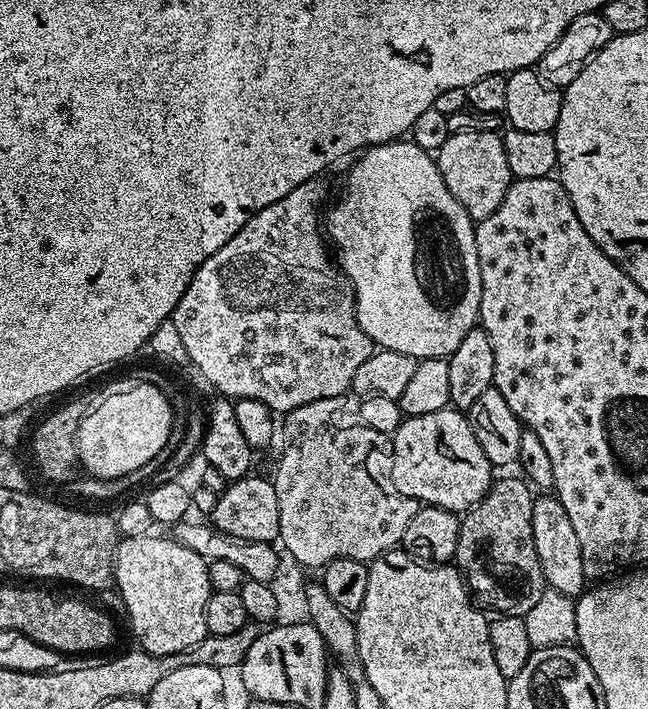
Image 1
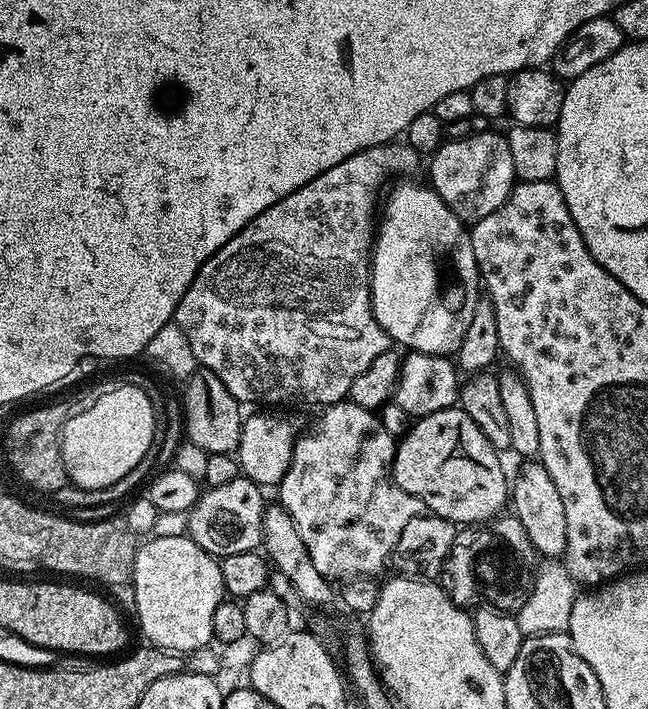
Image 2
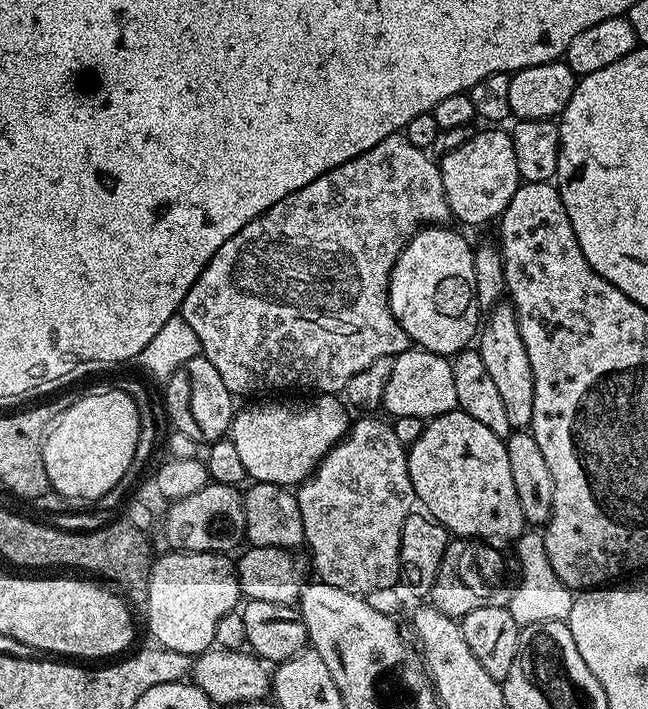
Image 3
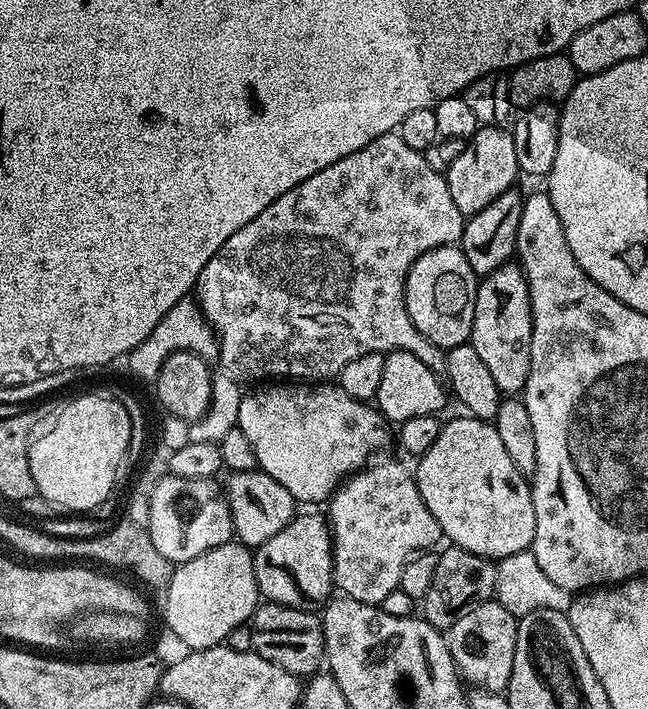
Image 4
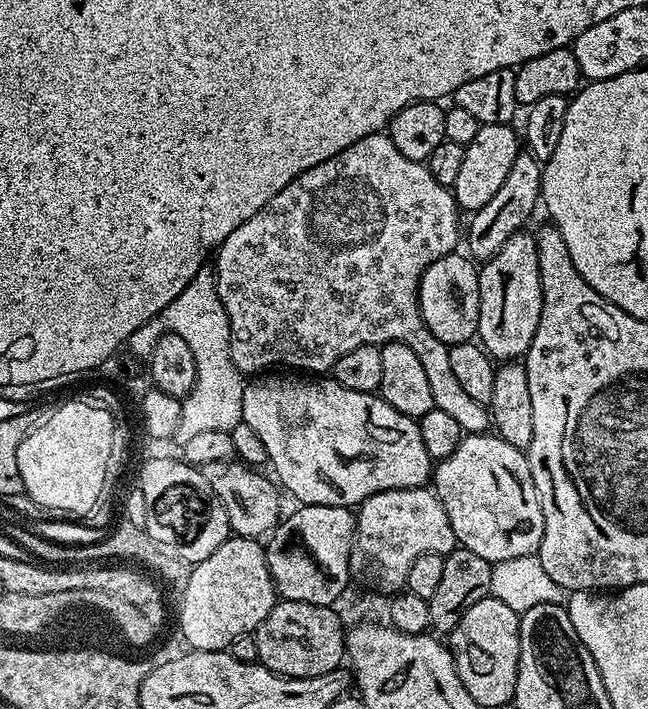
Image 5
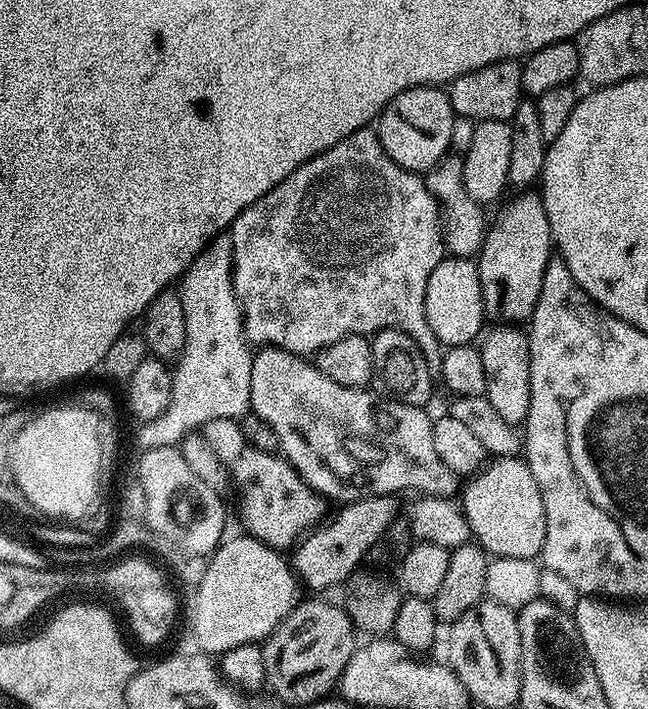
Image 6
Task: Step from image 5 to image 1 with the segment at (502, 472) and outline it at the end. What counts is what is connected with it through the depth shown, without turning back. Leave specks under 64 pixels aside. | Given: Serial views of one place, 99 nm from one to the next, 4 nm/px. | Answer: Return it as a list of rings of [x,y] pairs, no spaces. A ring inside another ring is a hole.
[[[449,406],[442,410],[434,410],[434,414],[418,414],[401,419],[390,441],[391,487],[403,496],[419,500],[421,505],[445,508],[451,512],[463,514],[469,508],[473,508],[492,488],[494,466],[486,458],[486,454],[482,454],[482,446],[478,446],[478,438],[474,438],[474,430],[463,411]]]

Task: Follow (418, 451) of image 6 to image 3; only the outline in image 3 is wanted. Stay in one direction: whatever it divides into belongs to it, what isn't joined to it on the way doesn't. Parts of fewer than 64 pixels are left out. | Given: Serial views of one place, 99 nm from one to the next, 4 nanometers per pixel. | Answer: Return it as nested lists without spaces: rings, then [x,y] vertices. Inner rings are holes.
[[[316,394],[311,398],[313,400],[309,404],[303,404],[300,400],[260,398],[257,404],[235,409],[230,438],[253,481],[299,486],[320,465],[320,459],[347,436],[350,415],[341,397]]]

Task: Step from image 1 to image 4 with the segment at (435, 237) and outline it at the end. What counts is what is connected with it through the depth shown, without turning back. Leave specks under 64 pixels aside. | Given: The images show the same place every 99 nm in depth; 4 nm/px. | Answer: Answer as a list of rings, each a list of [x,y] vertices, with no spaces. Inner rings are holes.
[[[459,247],[435,248],[422,254],[416,259],[414,266],[410,266],[410,274],[404,283],[404,301],[406,310],[410,314],[410,322],[414,322],[414,326],[418,326],[418,330],[422,330],[426,338],[430,338],[430,342],[445,350],[469,343],[474,326],[477,283],[476,272],[470,270],[470,262],[466,262],[466,254],[462,254]]]

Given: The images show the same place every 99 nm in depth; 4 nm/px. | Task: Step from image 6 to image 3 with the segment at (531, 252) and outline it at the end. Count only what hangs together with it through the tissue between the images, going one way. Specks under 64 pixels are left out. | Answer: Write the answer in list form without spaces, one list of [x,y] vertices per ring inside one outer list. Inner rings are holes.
[[[500,302],[483,317],[478,332],[478,351],[502,397],[510,426],[513,430],[527,429],[534,414],[534,374],[530,370],[530,358],[526,358],[526,346],[522,343],[516,311],[511,303]]]

